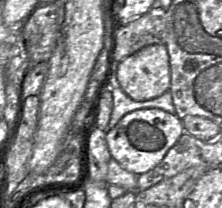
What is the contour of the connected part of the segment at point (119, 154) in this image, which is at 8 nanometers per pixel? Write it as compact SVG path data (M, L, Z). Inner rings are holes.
M146 108L124 115L106 133L106 142L112 159L125 170L140 175L156 167L183 132L182 120L176 114L158 108Z

